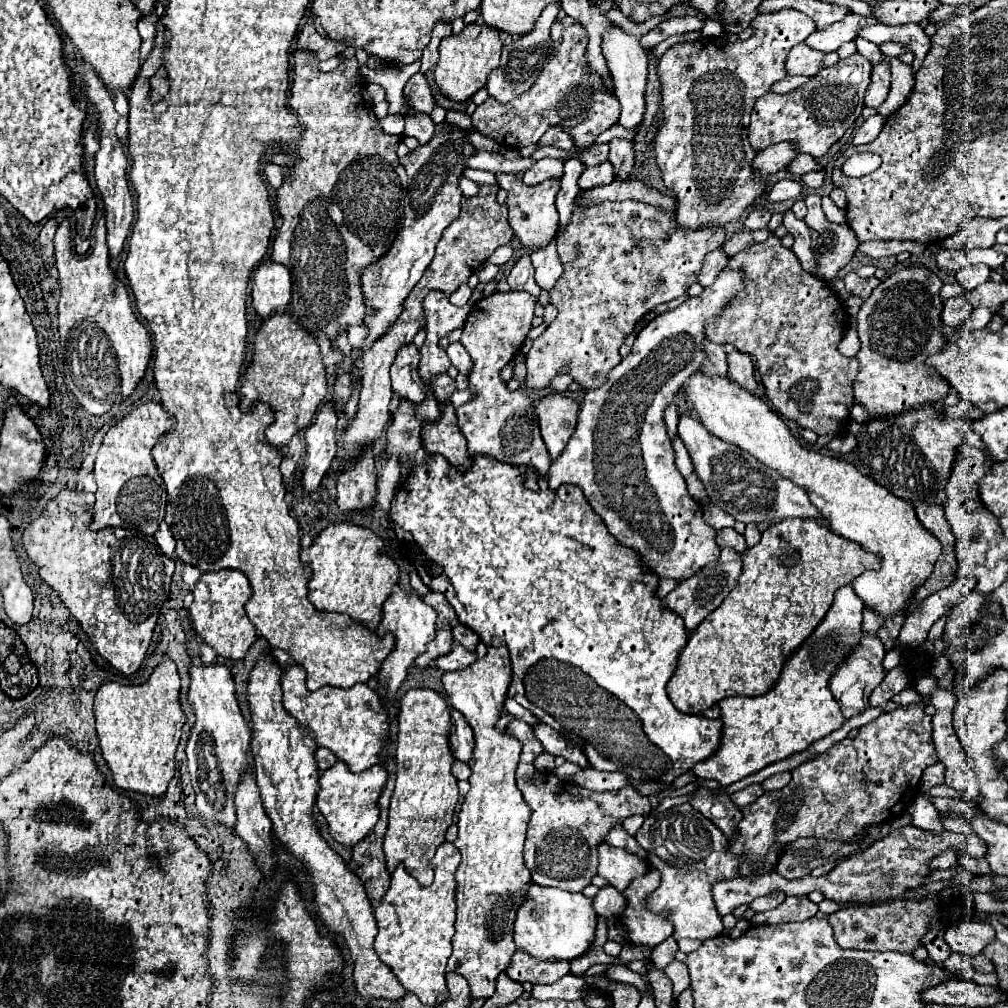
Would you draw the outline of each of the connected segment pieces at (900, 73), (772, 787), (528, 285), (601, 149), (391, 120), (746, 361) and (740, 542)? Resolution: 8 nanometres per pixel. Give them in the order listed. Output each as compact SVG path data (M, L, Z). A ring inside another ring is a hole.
M889 58L889 64L891 64L891 74L893 74L891 90L889 90L887 100L877 108L877 114L883 114L885 118L897 112L897 108L909 100L911 90L915 86L915 76L913 76L911 66L903 64L899 58Z
M785 771L767 778L761 785L765 791L775 791L785 787L790 781L791 772Z
M529 256L517 260L517 264L513 266L511 274L507 276L507 282L509 282L509 286L511 286L513 290L525 290L525 292L529 292L533 298L539 298L539 294L541 294L539 286L537 286L535 280L533 280L533 264L531 264Z
M595 144L595 146L591 146L589 150L583 150L581 154L575 154L573 158L579 158L583 164L585 164L585 168L591 168L591 166L599 166L599 164L603 164L605 160L608 159L609 156L609 144Z
M385 116L383 120L379 120L379 128L383 128L383 132L387 134L395 134L395 136L403 136L403 116Z
M729 350L727 352L727 368L729 368L729 378L733 382L737 382L739 386L747 388L747 390L755 390L757 382L755 382L755 366L749 354L737 352L737 350Z
M723 528L719 530L716 536L716 542L721 548L733 548L735 552L745 552L747 546L745 546L745 538L741 534L737 534L733 528Z

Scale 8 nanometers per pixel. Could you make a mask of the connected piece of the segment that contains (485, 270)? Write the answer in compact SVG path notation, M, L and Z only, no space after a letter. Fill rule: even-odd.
M487 263L480 267L476 273L479 277L480 283L485 284L492 278L494 278L496 274L499 272L499 270L500 266Z

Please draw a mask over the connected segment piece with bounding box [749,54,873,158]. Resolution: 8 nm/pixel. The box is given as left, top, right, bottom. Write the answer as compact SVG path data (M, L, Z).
M853 54L845 60L839 60L835 66L821 68L819 74L811 76L807 84L795 88L789 94L767 94L761 96L751 112L751 124L749 124L749 142L751 148L757 152L765 150L771 144L777 142L791 142L799 154L811 154L813 158L821 158L829 152L829 148L847 132L847 128L861 116L863 110L863 94L871 82L871 62L867 62L861 54Z

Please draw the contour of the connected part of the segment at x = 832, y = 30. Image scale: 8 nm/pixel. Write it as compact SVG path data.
M849 12L843 20L809 34L805 42L807 42L809 48L815 48L819 52L825 52L825 54L835 52L841 44L855 40L859 28L865 28L865 26L871 26L871 24L877 24L877 20L871 18L871 16L859 16L859 14Z

